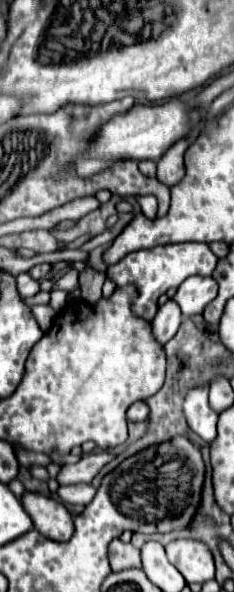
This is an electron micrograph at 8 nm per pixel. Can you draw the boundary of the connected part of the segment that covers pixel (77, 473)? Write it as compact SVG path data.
M88 453L82 455L82 459L74 465L66 465L60 469L56 481L60 485L76 485L76 483L90 483L96 473L108 463L112 461L110 453Z

